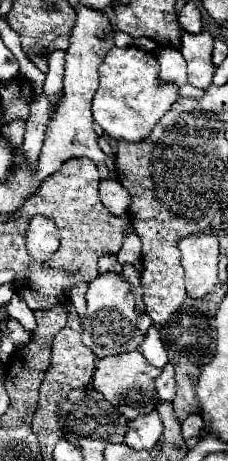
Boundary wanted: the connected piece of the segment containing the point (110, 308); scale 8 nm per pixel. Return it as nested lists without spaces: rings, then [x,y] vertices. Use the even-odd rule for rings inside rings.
[[[106,272],[94,278],[88,286],[86,302],[88,302],[88,312],[82,320],[82,342],[96,354],[98,360],[102,360],[104,356],[132,352],[140,346],[144,334],[136,324],[134,296],[130,294],[128,282],[124,282],[118,272]]]

